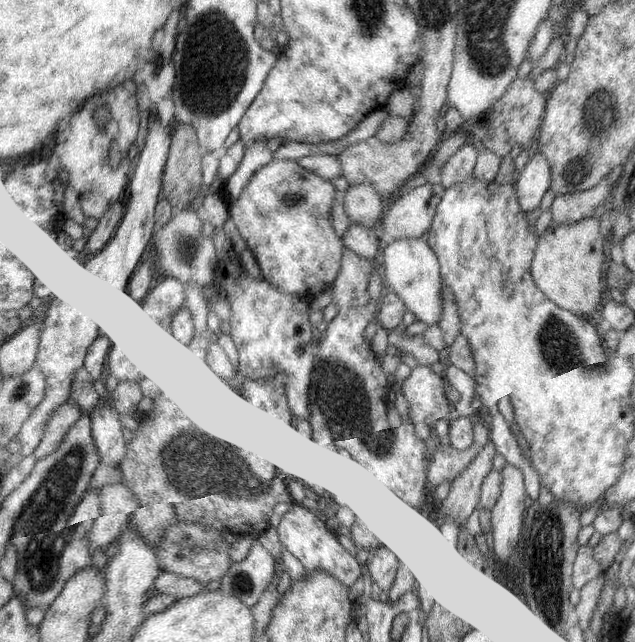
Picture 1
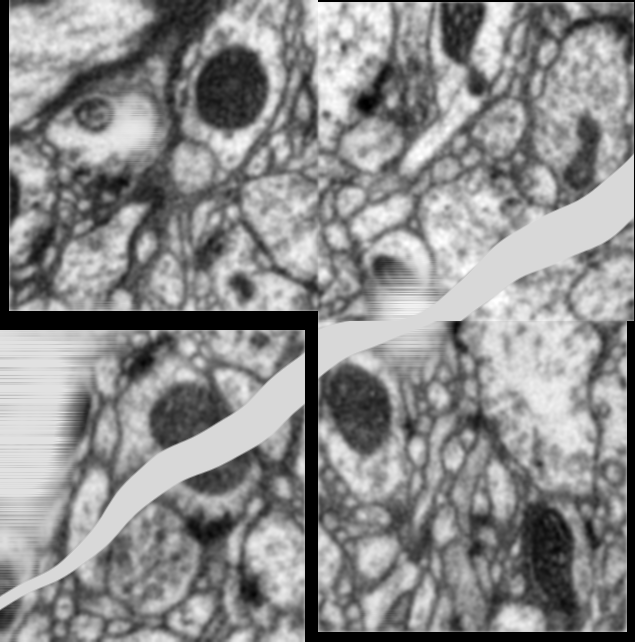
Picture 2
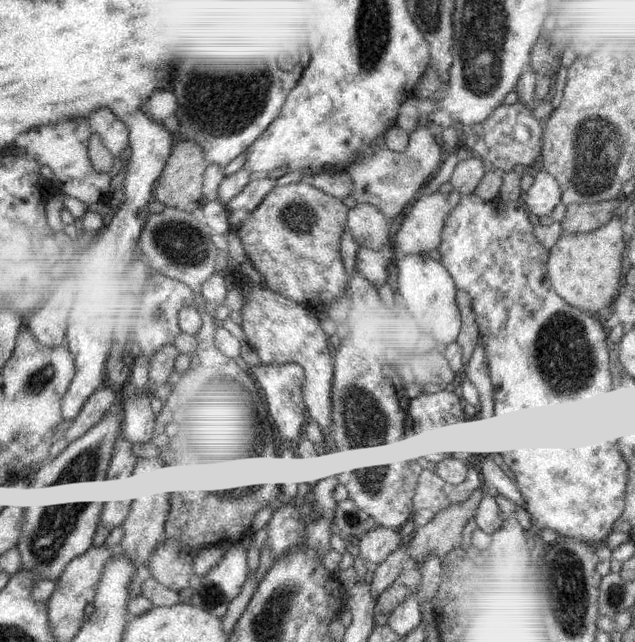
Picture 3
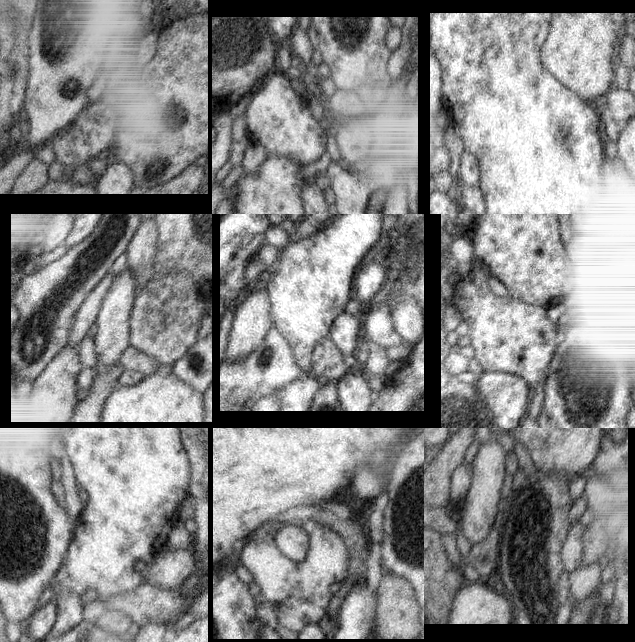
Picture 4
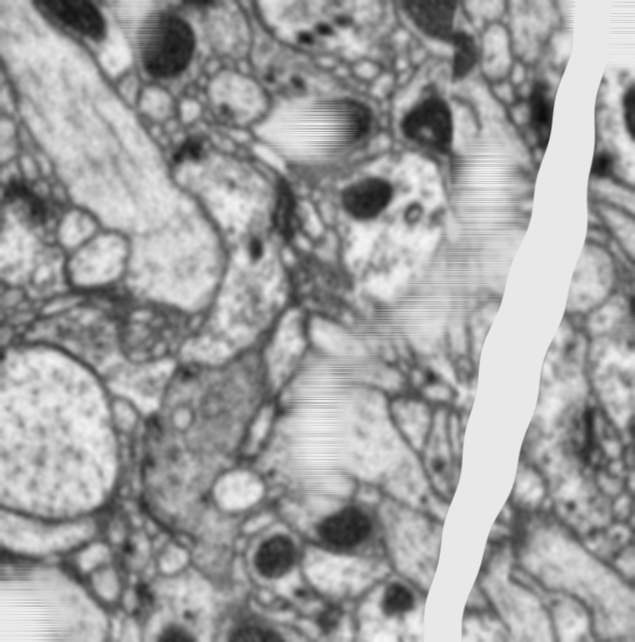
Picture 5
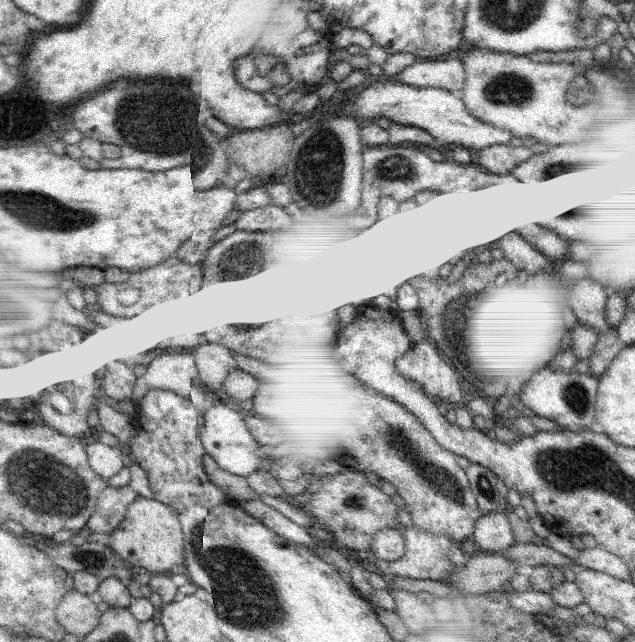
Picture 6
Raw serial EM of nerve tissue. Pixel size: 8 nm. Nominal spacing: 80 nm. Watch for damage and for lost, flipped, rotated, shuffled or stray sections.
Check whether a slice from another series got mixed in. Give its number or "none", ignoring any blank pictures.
5

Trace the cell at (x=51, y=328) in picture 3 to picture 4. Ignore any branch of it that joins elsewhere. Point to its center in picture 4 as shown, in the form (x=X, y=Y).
(x=252, y=317)

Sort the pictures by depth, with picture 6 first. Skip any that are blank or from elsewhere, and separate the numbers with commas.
6, 3, 1, 4, 2

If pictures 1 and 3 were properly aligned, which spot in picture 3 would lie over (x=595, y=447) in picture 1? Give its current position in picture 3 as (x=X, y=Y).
(x=586, y=485)

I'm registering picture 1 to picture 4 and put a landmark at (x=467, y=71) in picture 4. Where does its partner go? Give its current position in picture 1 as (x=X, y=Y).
(x=464, y=270)

